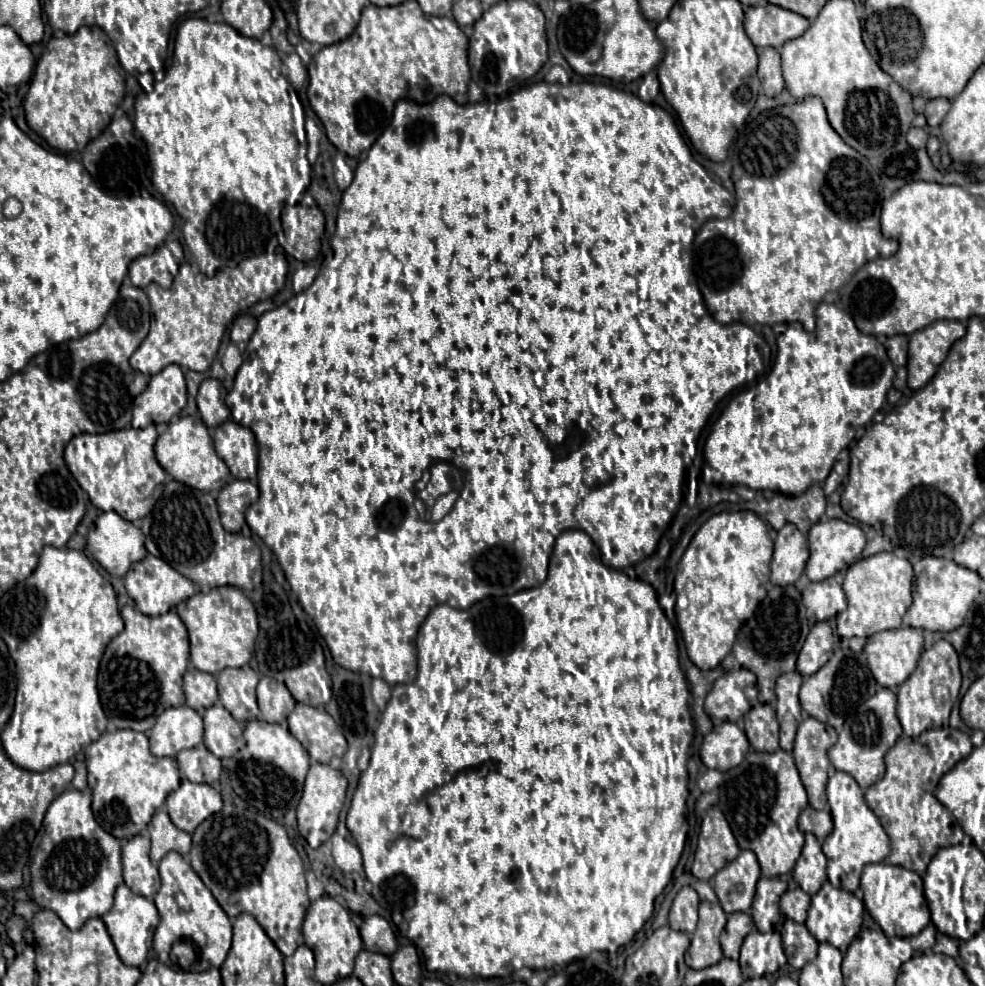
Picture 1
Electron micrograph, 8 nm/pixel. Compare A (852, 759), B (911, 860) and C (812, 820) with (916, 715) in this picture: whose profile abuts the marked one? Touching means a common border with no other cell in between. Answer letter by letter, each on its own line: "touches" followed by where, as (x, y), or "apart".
A: touches (901, 726)
B: touches (924, 731)
C: apart

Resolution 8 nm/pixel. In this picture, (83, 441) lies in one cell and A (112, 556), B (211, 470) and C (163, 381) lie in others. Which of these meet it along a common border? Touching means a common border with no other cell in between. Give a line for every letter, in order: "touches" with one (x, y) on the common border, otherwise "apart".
A: touches (120, 515)
B: touches (157, 460)
C: touches (144, 427)

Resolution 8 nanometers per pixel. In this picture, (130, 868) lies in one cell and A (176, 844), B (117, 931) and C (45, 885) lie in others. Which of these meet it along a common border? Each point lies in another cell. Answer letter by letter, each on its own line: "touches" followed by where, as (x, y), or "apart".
A: touches (149, 849)
B: touches (137, 894)
C: touches (121, 865)

